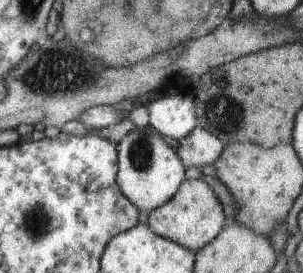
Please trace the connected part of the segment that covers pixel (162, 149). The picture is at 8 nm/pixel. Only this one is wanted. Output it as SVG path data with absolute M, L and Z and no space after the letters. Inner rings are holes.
M150 126L136 128L117 142L118 188L139 211L147 213L164 206L178 192L187 169L175 149L150 129Z

